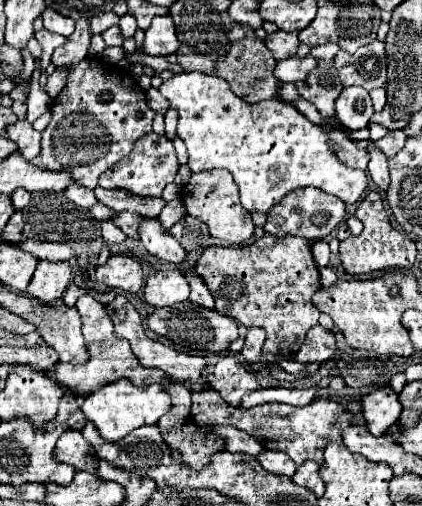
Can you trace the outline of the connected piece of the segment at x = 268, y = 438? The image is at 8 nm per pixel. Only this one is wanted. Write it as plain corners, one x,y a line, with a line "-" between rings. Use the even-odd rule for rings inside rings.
205,389
193,393
193,405
191,405
191,419
199,425
233,425
237,429
247,431
251,437
255,437
263,449
271,451
283,451
287,453
295,465
301,465
303,461
311,459
321,465
323,461
323,449
329,441
341,441
341,431
349,425
353,425
353,413
345,409
341,403
331,399
315,399
303,407
283,405
283,403
265,403
255,405
251,409
243,407
229,407
217,395
217,391

